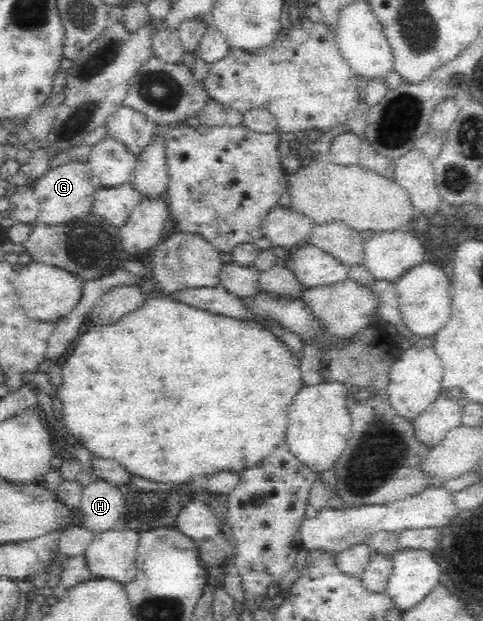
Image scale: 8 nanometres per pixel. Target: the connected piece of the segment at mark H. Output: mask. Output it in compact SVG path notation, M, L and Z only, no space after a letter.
M98 479L83 487L79 503L78 526L90 533L114 531L123 519L121 491Z

